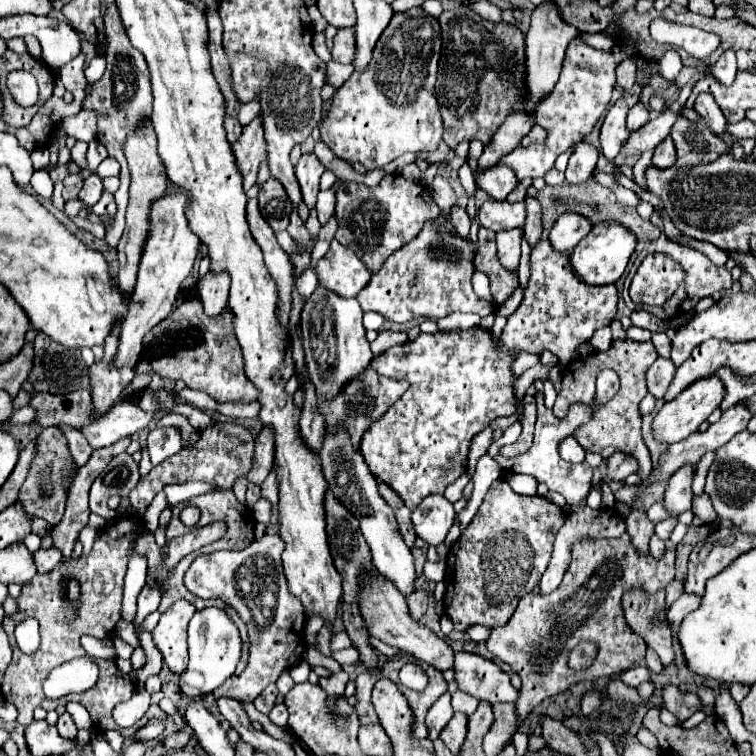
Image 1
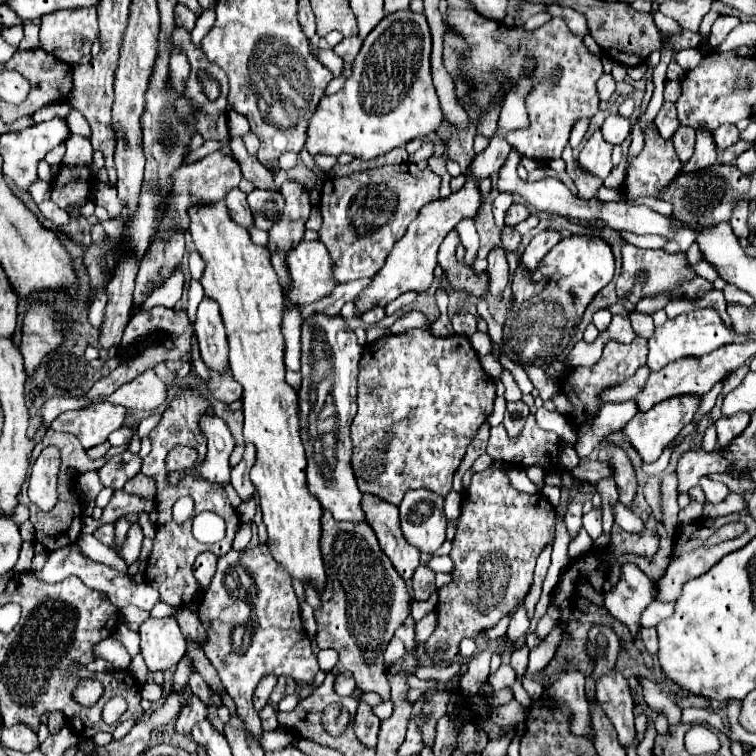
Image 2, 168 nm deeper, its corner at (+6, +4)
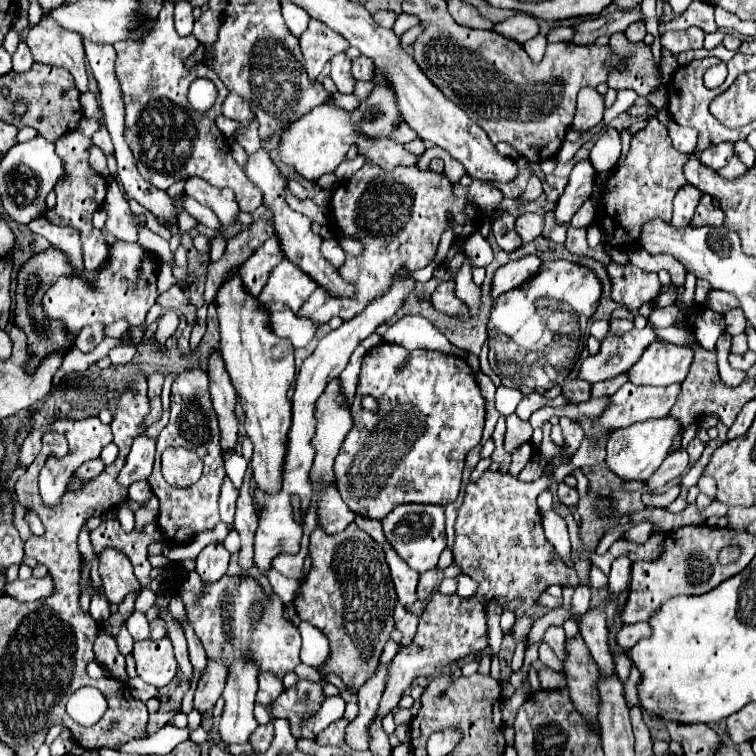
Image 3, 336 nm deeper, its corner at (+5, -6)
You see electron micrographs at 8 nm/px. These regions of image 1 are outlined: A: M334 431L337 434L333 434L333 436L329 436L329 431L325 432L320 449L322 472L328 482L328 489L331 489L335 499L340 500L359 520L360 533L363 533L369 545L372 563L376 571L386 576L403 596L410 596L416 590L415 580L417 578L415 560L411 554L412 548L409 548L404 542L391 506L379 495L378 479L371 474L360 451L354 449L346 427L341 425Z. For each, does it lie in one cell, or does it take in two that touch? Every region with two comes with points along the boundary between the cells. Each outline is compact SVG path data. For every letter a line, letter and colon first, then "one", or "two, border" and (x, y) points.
A: one

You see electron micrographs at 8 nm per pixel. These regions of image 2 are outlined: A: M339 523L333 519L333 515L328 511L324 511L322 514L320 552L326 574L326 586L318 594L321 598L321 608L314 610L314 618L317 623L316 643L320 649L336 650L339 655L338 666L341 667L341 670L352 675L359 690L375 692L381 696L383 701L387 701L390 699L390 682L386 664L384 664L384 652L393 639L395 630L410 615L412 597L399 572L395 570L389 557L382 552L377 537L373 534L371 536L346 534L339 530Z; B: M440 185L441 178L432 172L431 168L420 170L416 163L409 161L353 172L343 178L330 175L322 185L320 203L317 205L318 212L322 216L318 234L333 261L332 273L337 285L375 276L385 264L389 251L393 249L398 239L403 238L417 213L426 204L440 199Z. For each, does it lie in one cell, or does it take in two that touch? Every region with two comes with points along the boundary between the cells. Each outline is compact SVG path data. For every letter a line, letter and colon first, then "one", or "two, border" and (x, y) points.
A: one
B: one

